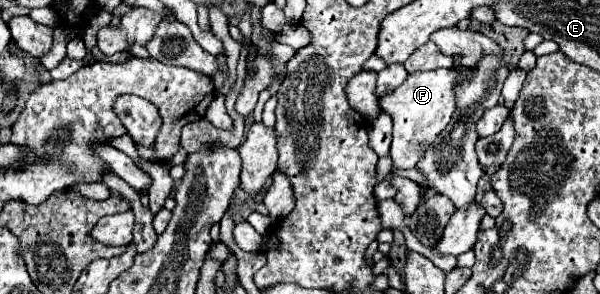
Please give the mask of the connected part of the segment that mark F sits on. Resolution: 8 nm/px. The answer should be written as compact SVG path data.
M454 67L422 71L422 73L410 73L400 87L380 97L380 107L394 121L394 131L392 131L394 139L390 147L390 157L394 167L412 169L420 159L420 151L426 149L426 145L430 145L442 129L446 129L456 109L456 93L454 93L456 85L458 85L458 71Z

